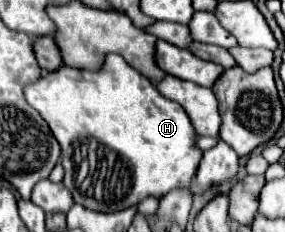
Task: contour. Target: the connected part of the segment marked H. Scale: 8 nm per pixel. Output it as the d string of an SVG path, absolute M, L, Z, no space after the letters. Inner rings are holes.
M112 53L106 55L104 67L100 71L82 71L82 69L62 67L54 73L44 73L42 79L38 79L38 83L30 83L30 87L26 87L24 95L26 95L26 101L50 125L54 137L62 147L60 163L66 169L64 185L72 191L76 203L86 205L94 211L112 213L112 211L134 207L146 197L160 199L172 189L192 185L192 179L196 177L196 171L204 153L196 145L198 133L192 129L192 123L186 111L178 103L166 99L156 89L156 85L152 85L134 67L130 67L124 61L124 57L112 55ZM84 139L94 139L94 143L98 145L98 151L96 151L96 165L90 165L90 175L86 177L86 181L78 181L78 167L74 165L74 147ZM122 161L128 163L132 169L130 189L122 189Z

